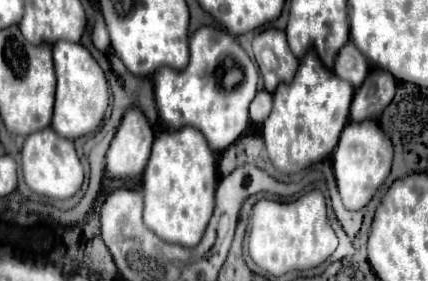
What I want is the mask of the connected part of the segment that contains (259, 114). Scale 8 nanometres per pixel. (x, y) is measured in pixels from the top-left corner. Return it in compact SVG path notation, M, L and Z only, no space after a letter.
M265 90L257 92L255 100L251 102L251 120L255 124L261 124L271 114L271 106L273 106L273 96Z

